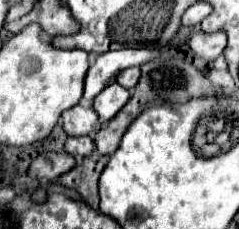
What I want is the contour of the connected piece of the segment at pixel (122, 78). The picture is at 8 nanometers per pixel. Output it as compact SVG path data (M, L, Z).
M131 67L131 69L125 69L117 75L117 83L123 85L125 89L133 89L139 81L139 75L141 75L141 69L139 67Z

